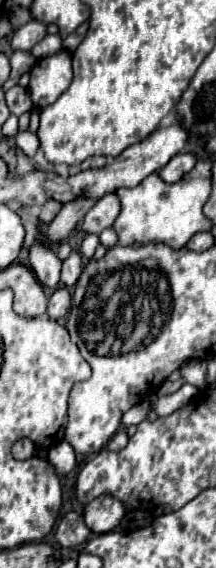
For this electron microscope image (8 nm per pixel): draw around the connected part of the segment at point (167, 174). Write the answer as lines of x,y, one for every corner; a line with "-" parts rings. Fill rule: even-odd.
177,154
159,170
159,176
161,180
173,184
173,182
179,182
185,174
189,174
193,166
195,166
193,154

